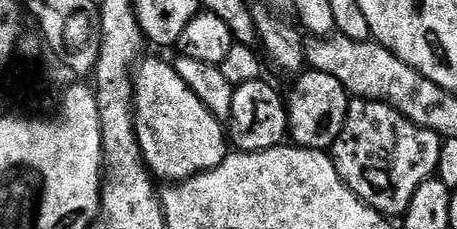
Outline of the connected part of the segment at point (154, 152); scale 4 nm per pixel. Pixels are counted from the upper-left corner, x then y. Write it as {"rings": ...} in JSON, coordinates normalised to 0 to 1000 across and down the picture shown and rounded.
{"rings":[[[324,253],[311,271],[293,306],[289,454],[298,537],[298,624],[306,638],[306,668],[326,747],[335,764],[352,760],[354,773],[368,777],[359,786],[400,786],[418,777],[422,760],[466,742],[470,725],[486,716],[486,699],[503,668],[499,603],[490,590],[492,537],[464,502],[451,454],[442,454],[438,424],[420,397],[416,367],[407,367],[407,349],[398,349],[374,266]]]}

